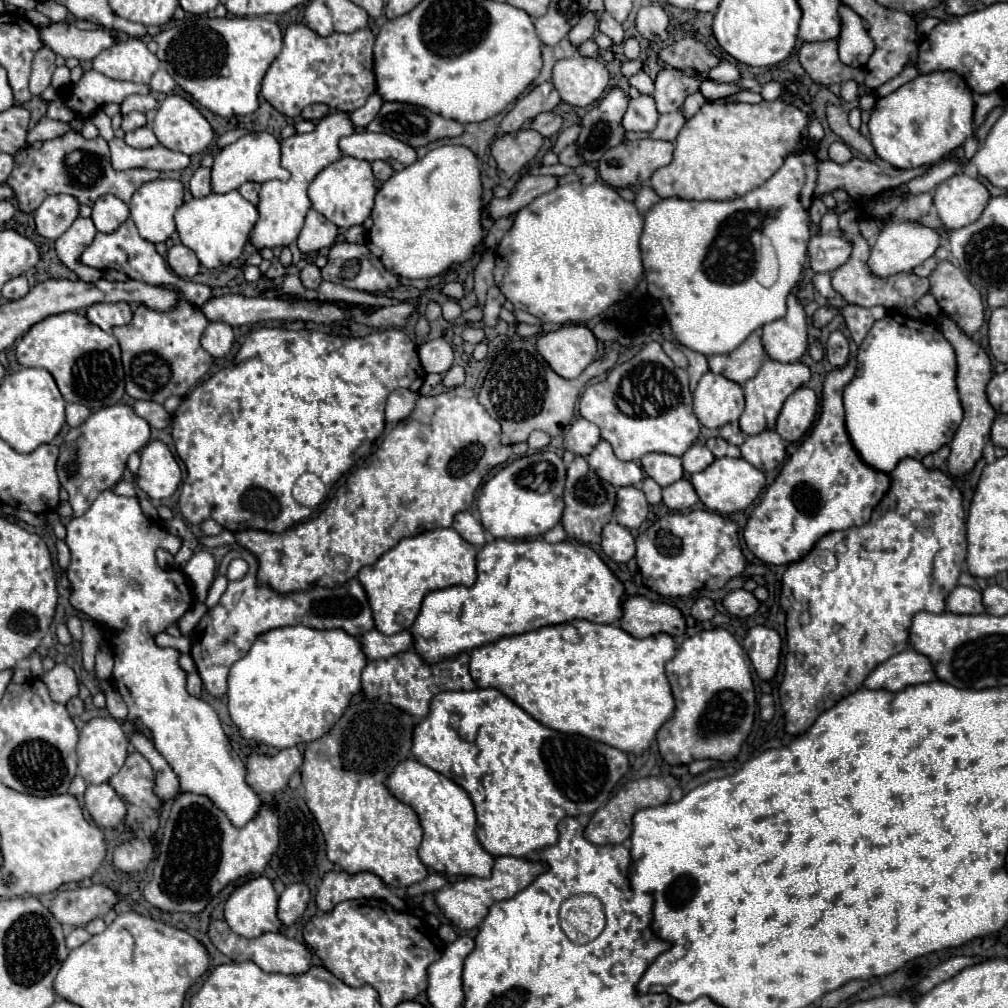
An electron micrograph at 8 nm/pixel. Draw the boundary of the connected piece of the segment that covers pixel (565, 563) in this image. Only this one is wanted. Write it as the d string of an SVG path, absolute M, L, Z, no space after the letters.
M495 540L477 552L477 580L473 586L453 586L425 596L411 634L417 652L421 652L425 660L441 660L441 656L457 656L457 652L473 650L505 636L525 634L543 626L567 624L573 620L619 624L623 616L623 598L625 588L621 580L591 546L571 540L559 544L549 544L545 540Z

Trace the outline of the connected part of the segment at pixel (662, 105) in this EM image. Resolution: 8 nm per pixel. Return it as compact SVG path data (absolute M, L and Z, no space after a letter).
M661 68L655 76L655 102L657 112L667 114L675 112L683 106L683 100L695 92L699 92L703 76L695 72L695 76L687 76L677 68Z

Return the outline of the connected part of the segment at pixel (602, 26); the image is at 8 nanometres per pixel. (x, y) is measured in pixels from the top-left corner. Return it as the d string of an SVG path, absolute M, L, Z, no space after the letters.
M603 12L601 18L599 18L599 30L601 30L603 34L611 36L611 40L613 40L615 44L621 44L621 42L625 40L621 24L619 24L617 20L613 20L613 16L609 16L607 12Z

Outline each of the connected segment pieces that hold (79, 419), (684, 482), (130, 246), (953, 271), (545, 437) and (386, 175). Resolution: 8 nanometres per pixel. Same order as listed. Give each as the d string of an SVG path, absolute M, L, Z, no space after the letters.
M67 404L67 412L65 412L65 416L67 416L67 424L71 426L71 428L75 428L75 426L79 426L79 424L83 424L87 418L89 418L89 408L87 406L83 406L83 404Z
M681 478L675 484L663 488L663 502L671 510L687 510L693 504L697 504L699 498L697 498L697 492L695 492L693 484L687 478Z
M133 220L123 222L111 234L97 232L93 244L81 254L81 262L89 264L93 268L99 268L99 270L103 270L103 268L115 268L115 270L127 274L133 280L137 278L137 280L145 280L149 284L165 284L165 286L177 286L177 288L179 288L179 284L183 284L181 278L177 278L173 272L169 272L165 260L157 254L155 246L139 236Z
M939 262L929 276L931 294L935 296L941 312L951 318L969 338L981 328L985 320L983 300L969 278L951 262Z
M533 432L527 442L529 442L531 450L541 450L541 448L545 448L549 444L549 440L551 440L551 436L547 432Z
M377 160L377 162L373 162L371 166L373 166L373 174L375 174L375 178L377 178L379 182L389 180L389 178L391 178L391 174L393 174L393 168L391 168L387 162Z

